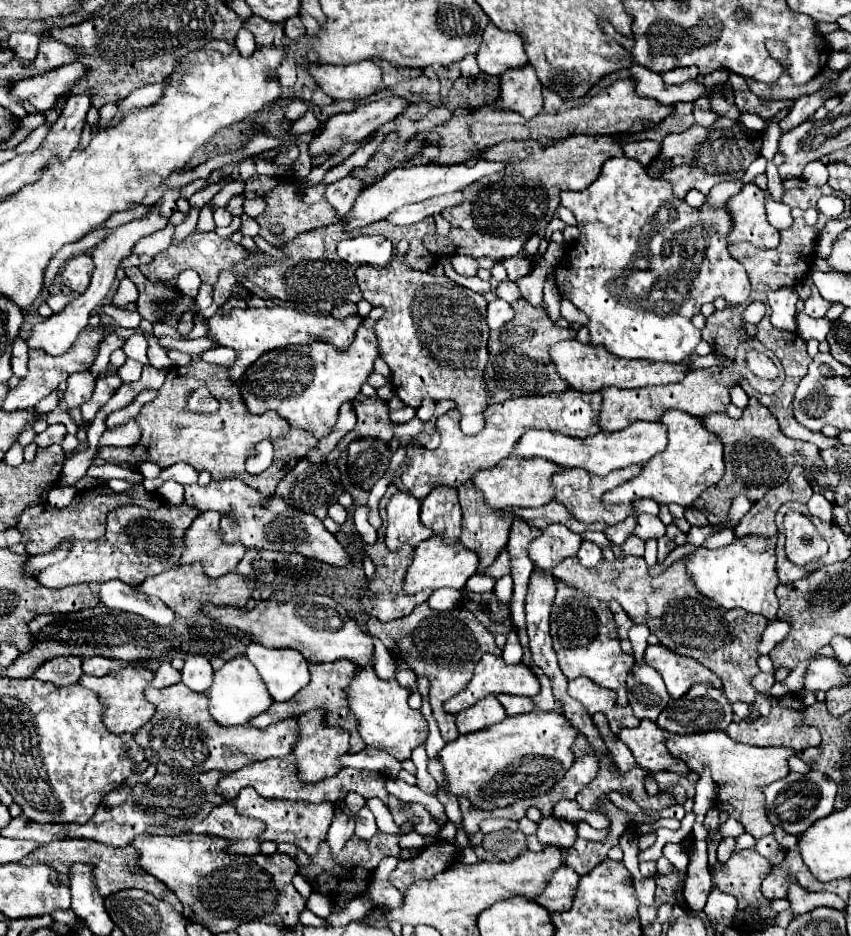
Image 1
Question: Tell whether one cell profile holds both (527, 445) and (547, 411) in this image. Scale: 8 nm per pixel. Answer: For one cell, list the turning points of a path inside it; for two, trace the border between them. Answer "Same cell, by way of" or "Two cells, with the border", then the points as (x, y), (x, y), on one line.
Two cells, with the border (513, 455), (517, 441), (523, 436), (525, 431), (531, 429), (554, 431), (574, 438), (590, 437), (591, 435), (596, 435), (600, 430)

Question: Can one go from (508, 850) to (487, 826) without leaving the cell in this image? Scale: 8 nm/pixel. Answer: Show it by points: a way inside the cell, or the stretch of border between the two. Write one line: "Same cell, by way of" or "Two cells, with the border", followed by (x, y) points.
Two cells, with the border (484, 835), (487, 835), (487, 833), (493, 833), (493, 831), (501, 831), (501, 829), (512, 829), (513, 831), (519, 830)

